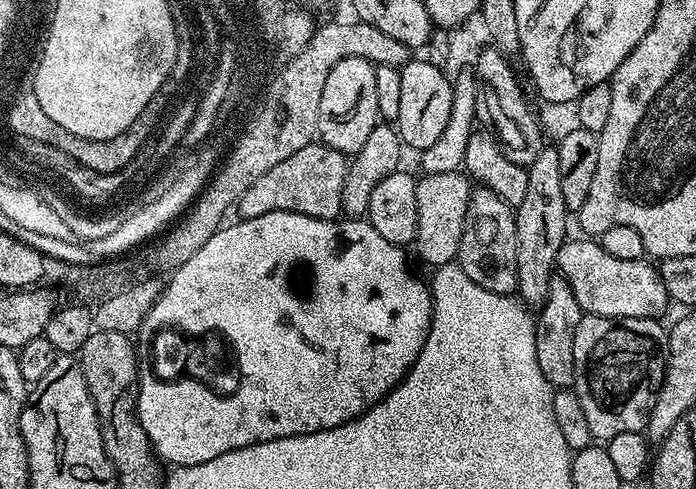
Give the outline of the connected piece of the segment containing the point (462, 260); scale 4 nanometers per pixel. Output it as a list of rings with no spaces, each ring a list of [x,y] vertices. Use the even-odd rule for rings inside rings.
[[[476,186],[468,197],[466,222],[462,242],[456,255],[461,270],[470,274],[485,290],[499,296],[511,296],[518,286],[518,258],[516,257],[516,213],[513,205],[502,202],[487,186]]]

